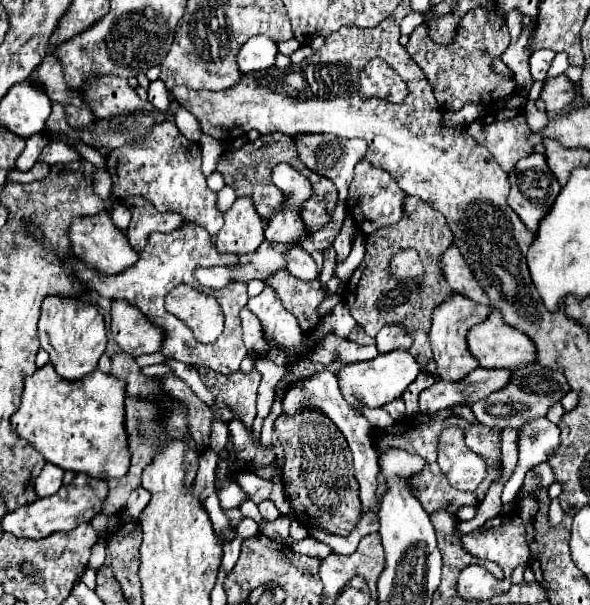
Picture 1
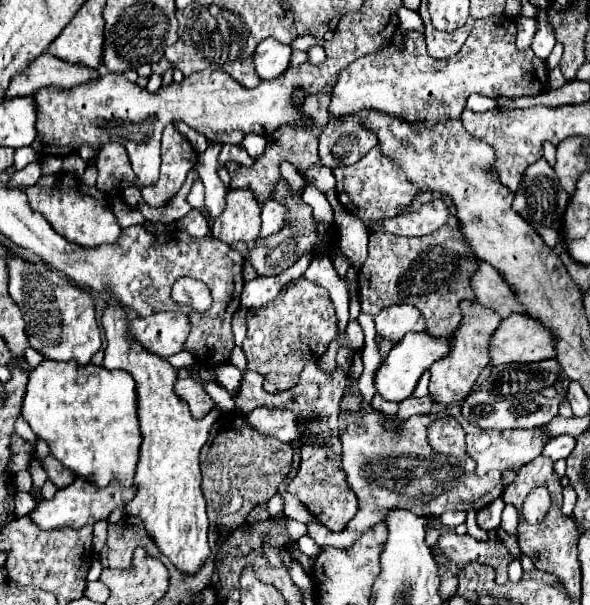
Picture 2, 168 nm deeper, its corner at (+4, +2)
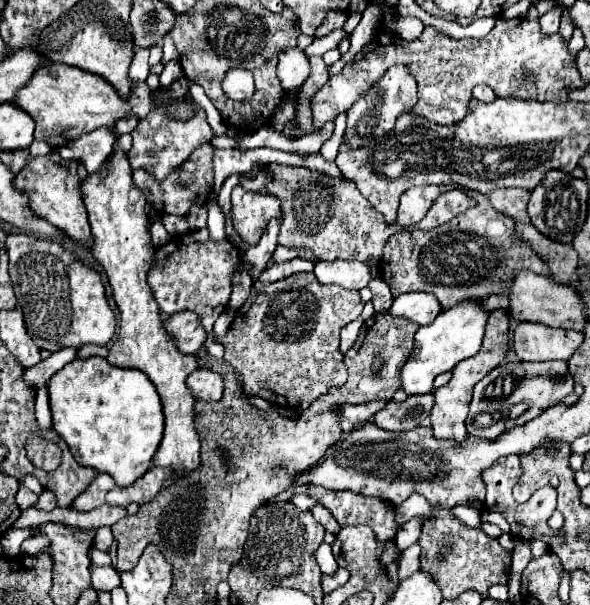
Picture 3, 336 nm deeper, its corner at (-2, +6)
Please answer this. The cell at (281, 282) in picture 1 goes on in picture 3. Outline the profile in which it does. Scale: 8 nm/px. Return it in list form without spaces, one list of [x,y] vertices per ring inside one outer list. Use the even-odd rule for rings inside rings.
[[[294,274],[290,278],[278,280],[274,284],[254,284],[252,294],[246,300],[244,308],[238,310],[228,334],[220,340],[226,348],[224,360],[242,376],[244,392],[258,394],[260,398],[276,404],[280,408],[304,410],[318,396],[322,396],[332,386],[342,386],[348,378],[344,356],[338,350],[340,330],[356,320],[362,312],[364,304],[360,302],[358,292],[344,290],[340,286],[322,286],[316,276],[310,274]]]

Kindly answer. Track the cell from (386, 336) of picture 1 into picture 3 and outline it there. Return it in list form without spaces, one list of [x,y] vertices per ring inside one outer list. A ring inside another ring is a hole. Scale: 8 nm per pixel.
[[[406,292],[394,298],[390,306],[392,316],[404,316],[408,320],[414,320],[420,326],[432,324],[432,320],[440,314],[440,304],[434,296],[424,294],[424,292]]]

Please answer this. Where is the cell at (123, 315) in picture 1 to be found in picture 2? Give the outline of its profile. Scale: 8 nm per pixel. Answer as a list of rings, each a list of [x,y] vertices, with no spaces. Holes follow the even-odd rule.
[[[158,312],[148,318],[134,318],[128,332],[152,354],[168,358],[182,352],[190,332],[190,320],[184,312]]]

